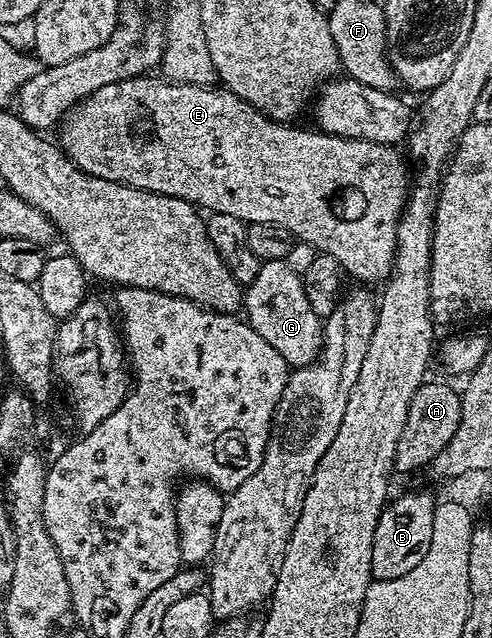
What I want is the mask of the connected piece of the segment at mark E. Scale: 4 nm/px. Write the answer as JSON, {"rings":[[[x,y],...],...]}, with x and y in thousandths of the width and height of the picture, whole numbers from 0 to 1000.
{"rings":[[[301,116],[199,138],[134,177],[122,191],[120,204],[122,219],[118,218],[118,223],[124,234],[159,265],[189,279],[228,282],[274,293],[278,298],[309,299],[313,304],[346,306],[352,310],[390,317],[409,328],[419,326],[419,331],[429,334],[480,339],[482,343],[502,351],[569,351],[577,357],[585,357],[585,364],[593,364],[604,378],[640,386],[665,404],[687,412],[703,429],[707,426],[715,434],[730,436],[736,440],[730,444],[736,445],[768,440],[774,444],[793,434],[801,400],[809,397],[809,343],[815,342],[817,329],[825,324],[829,299],[837,290],[835,274],[831,271],[825,274],[827,249],[821,241],[821,249],[817,249],[817,241],[809,237],[815,234],[807,227],[783,229],[738,216],[693,216],[681,210],[659,210],[644,201],[612,204],[606,194],[551,188],[508,160],[496,158],[492,152],[480,150],[453,136],[374,133]]]}

